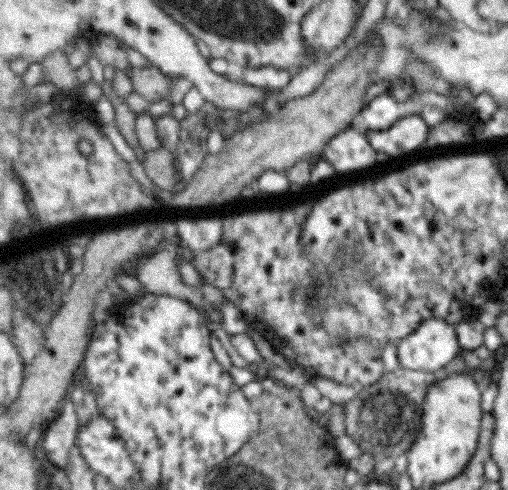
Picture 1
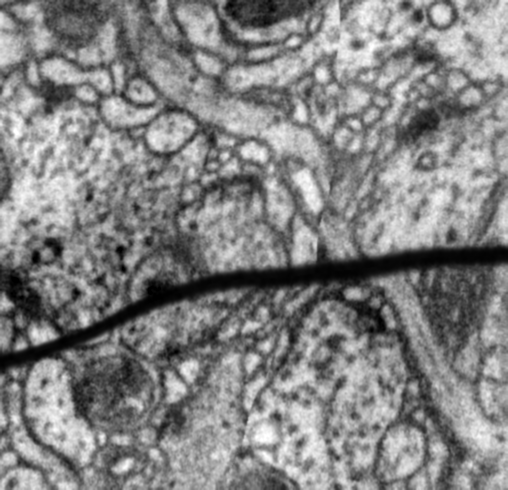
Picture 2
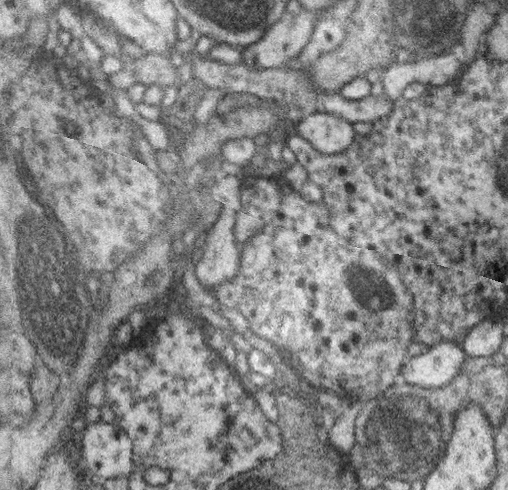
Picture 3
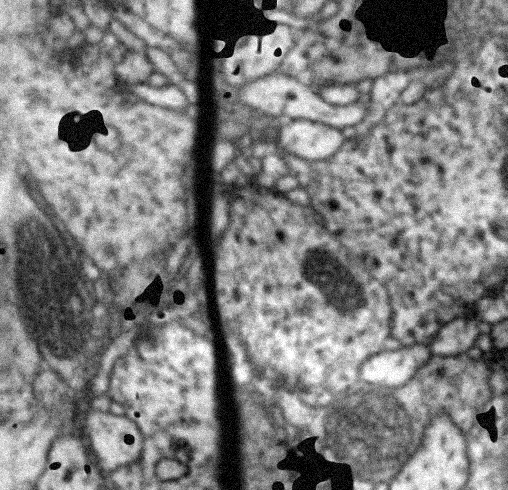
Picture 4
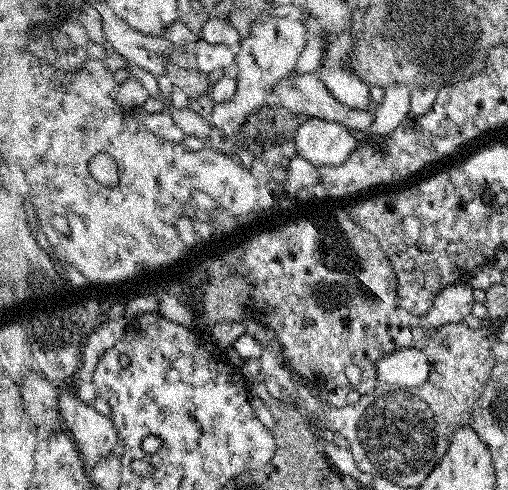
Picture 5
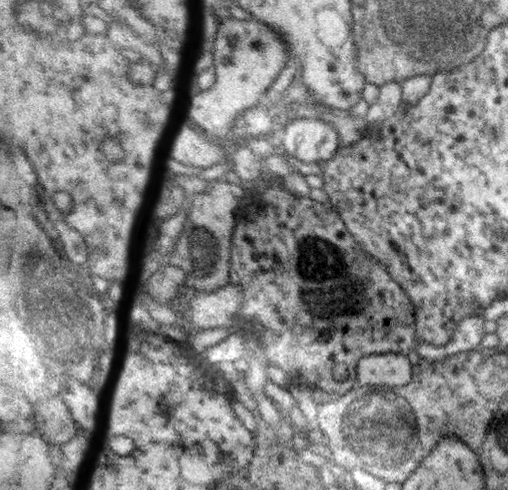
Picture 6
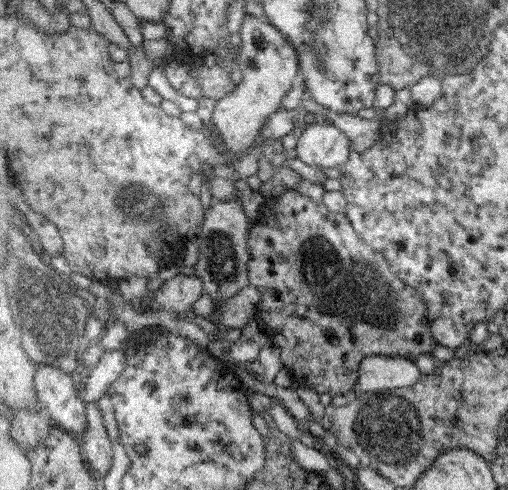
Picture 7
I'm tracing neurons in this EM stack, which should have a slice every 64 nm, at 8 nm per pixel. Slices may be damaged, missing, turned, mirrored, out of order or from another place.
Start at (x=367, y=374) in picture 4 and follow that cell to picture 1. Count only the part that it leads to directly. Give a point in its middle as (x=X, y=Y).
(x=434, y=345)

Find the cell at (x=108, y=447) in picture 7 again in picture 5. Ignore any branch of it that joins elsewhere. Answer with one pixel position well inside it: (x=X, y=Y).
(x=109, y=476)

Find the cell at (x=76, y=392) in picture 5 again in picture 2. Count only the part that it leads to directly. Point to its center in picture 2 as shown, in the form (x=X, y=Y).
(x=399, y=451)

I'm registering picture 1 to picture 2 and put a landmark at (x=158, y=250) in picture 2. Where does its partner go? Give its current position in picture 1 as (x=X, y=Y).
(x=351, y=228)

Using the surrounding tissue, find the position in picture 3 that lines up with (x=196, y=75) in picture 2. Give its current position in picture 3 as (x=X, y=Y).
(x=304, y=73)

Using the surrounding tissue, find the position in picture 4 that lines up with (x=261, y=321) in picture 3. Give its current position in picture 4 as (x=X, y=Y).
(x=229, y=318)

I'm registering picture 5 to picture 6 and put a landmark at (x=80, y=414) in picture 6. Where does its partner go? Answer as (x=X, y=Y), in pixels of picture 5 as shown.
(x=63, y=409)

